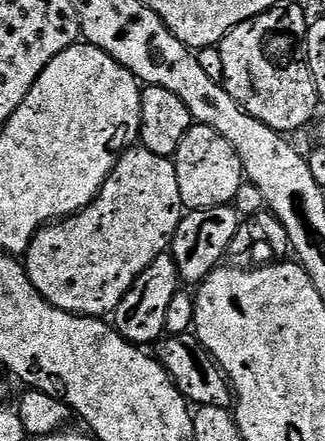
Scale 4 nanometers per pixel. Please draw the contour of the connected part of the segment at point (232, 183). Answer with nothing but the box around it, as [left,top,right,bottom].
[175,122,243,210]

